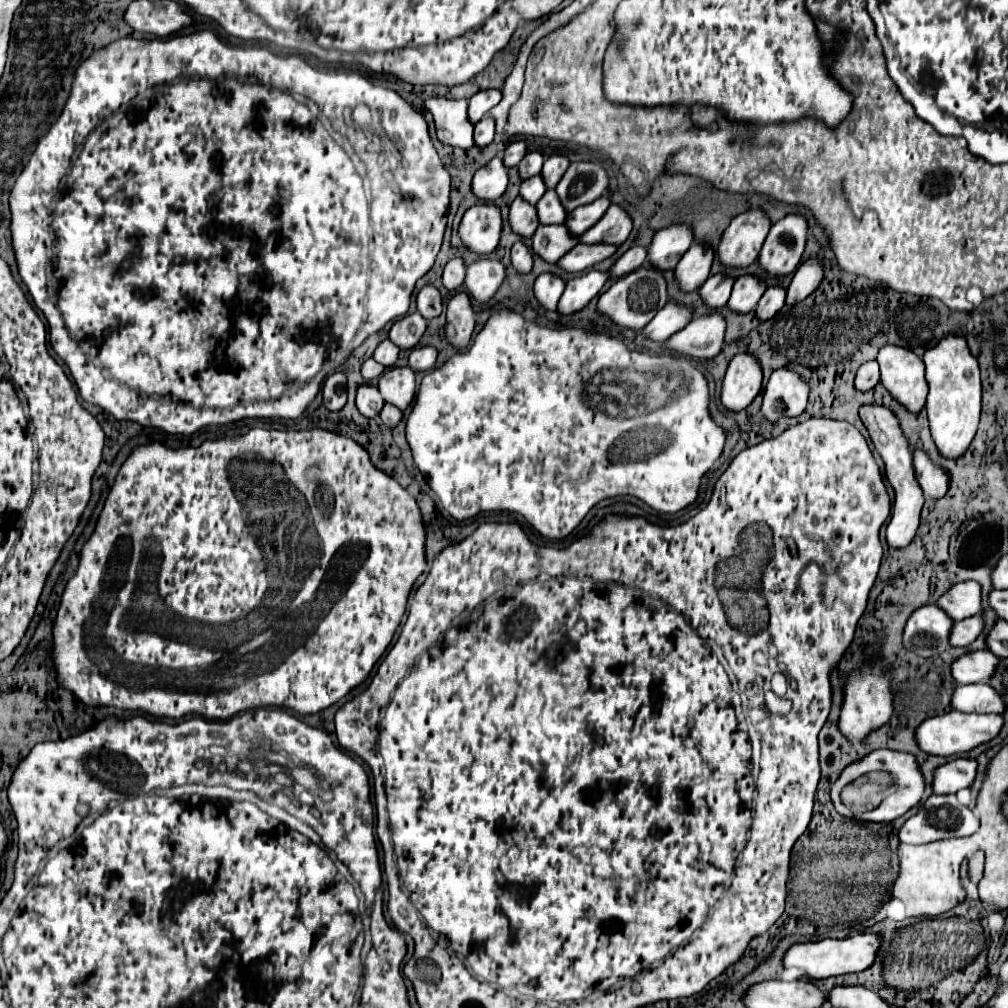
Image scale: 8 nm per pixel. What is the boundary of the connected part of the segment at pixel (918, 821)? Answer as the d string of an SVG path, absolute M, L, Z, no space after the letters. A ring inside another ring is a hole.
M930 795L926 799L926 807L918 809L898 831L898 837L902 843L910 845L920 845L920 843L930 843L938 839L948 839L948 837L968 837L978 829L978 817L964 805L958 803L954 795Z

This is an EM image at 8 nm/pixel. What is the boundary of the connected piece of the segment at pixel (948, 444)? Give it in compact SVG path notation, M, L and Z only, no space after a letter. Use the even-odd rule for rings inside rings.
M944 337L936 347L928 349L922 357L926 365L926 381L930 385L926 411L930 419L932 439L938 453L946 459L958 459L970 447L980 419L980 369L978 361L970 355L964 337Z

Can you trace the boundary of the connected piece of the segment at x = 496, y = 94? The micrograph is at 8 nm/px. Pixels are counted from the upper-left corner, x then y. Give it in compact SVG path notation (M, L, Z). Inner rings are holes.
M486 89L486 91L478 91L476 95L472 95L468 101L468 119L472 123L478 123L494 105L498 105L500 97L502 95L498 89Z

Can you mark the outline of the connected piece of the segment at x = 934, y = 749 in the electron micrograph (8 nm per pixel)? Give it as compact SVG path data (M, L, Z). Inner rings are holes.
M950 711L950 713L942 713L942 715L934 715L928 717L926 721L922 721L916 729L914 729L914 739L918 743L918 747L924 753L930 755L954 755L954 753L962 753L962 751L970 751L972 747L986 743L990 739L994 739L998 735L1002 727L1002 715L998 713L960 713L960 711Z

